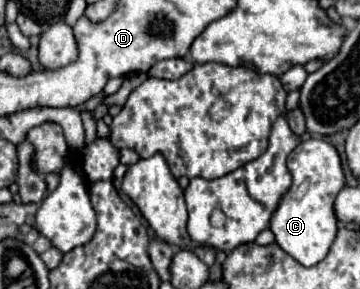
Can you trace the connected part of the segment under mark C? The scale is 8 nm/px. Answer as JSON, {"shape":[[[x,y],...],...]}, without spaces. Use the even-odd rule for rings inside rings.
{"shape":[[[308,139],[302,141],[288,155],[288,169],[294,177],[292,187],[280,199],[276,211],[270,219],[270,231],[274,233],[276,245],[292,255],[300,265],[314,267],[320,263],[336,237],[336,215],[334,215],[334,199],[338,191],[344,187],[344,171],[336,149],[324,139]]]}

